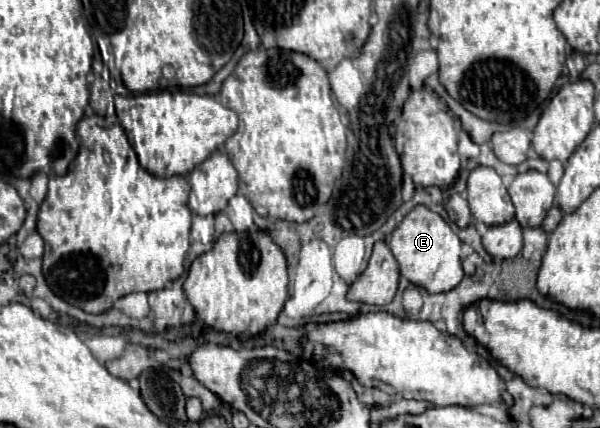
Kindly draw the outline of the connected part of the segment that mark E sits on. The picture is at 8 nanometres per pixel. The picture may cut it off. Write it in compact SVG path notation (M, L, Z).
M416 205L404 217L404 221L392 233L388 245L400 265L400 273L410 283L424 287L428 293L442 293L454 289L464 279L464 269L460 259L460 249L462 249L460 237L450 229L450 225L438 213L430 211L424 205Z

